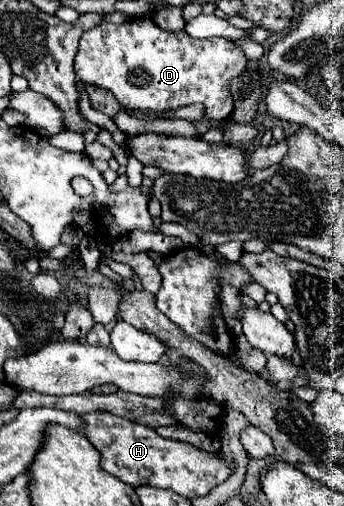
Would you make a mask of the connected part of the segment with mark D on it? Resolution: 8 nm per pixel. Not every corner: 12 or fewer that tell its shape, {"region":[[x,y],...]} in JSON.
{"region":[[149,18],[81,36],[75,74],[127,110],[229,118],[245,68],[225,38]]}

